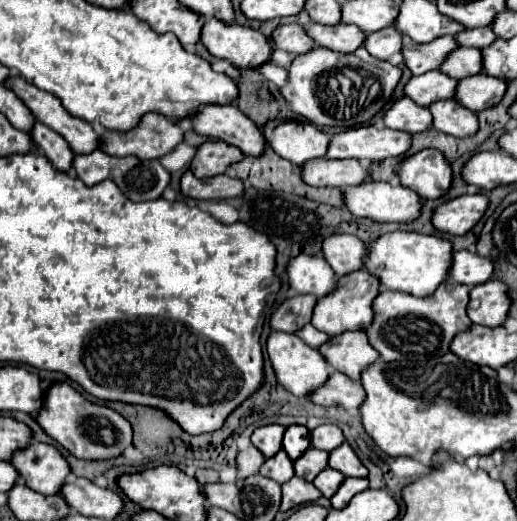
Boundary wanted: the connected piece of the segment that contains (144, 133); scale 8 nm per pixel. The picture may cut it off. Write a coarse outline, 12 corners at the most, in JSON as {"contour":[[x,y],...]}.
{"contour":[[147,117],[135,133],[103,133],[115,157],[159,159],[183,131],[167,117]]}

